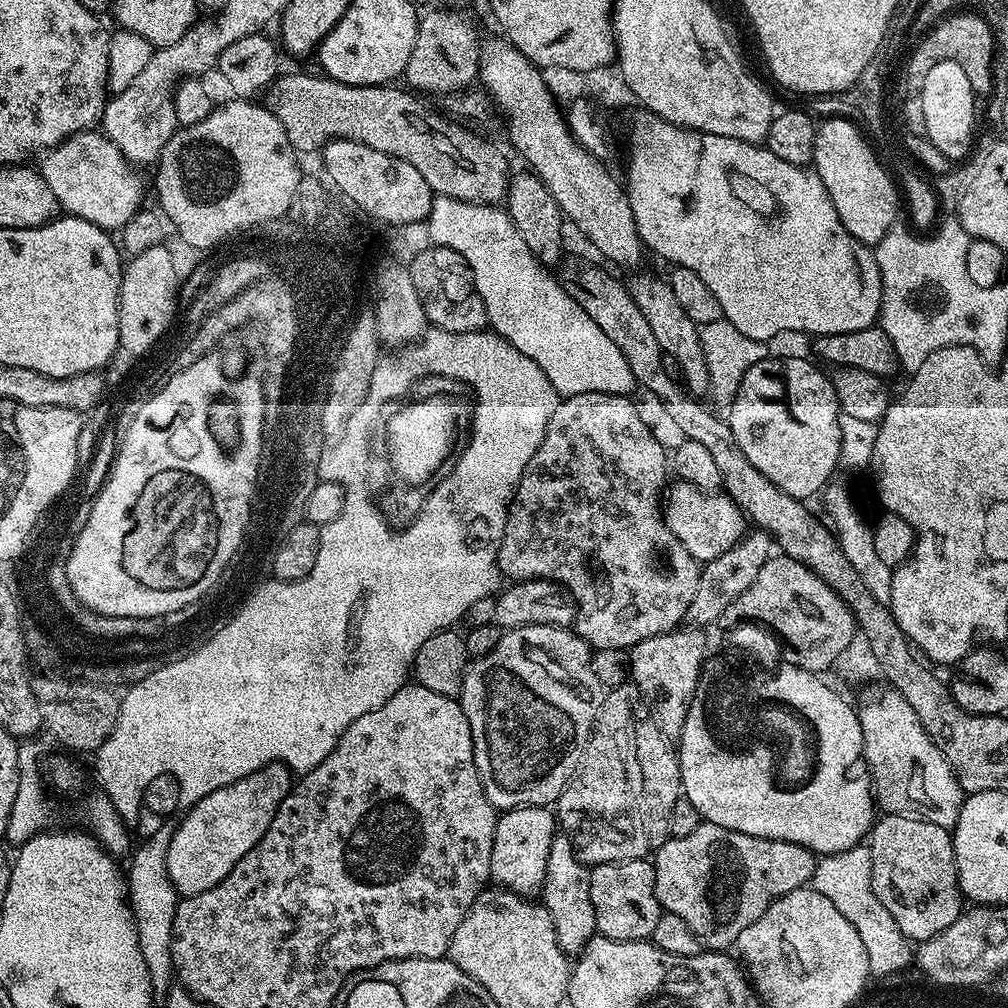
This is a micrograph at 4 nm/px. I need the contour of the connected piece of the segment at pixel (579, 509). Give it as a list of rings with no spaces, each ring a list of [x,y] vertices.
[[[591,392],[590,394],[578,394],[577,396],[565,396],[557,403],[554,414],[550,414],[548,429],[544,435],[544,440],[538,446],[534,458],[526,466],[516,489],[520,491],[520,508],[528,504],[528,512],[564,512],[568,520],[572,520],[572,528],[580,532],[580,540],[572,540],[572,552],[576,548],[584,548],[588,544],[588,596],[580,596],[580,601],[575,603],[576,618],[574,621],[574,631],[576,635],[582,637],[589,648],[593,650],[631,650],[638,642],[646,638],[654,638],[663,632],[671,632],[677,627],[679,620],[683,621],[688,614],[690,598],[694,598],[694,590],[698,590],[698,578],[700,577],[701,565],[674,538],[670,526],[666,526],[662,515],[662,493],[665,491],[666,483],[664,479],[670,476],[670,460],[666,455],[666,448],[656,441],[654,433],[648,429],[646,421],[640,417],[640,412],[631,404],[628,396],[615,396],[609,392]]]

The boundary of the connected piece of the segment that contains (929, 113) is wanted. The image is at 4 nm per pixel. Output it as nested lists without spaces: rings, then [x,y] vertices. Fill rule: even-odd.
[[[943,60],[938,66],[926,70],[921,92],[922,104],[918,115],[922,121],[923,135],[934,144],[946,158],[960,162],[972,148],[972,135],[976,132],[977,89],[966,70],[958,62]]]

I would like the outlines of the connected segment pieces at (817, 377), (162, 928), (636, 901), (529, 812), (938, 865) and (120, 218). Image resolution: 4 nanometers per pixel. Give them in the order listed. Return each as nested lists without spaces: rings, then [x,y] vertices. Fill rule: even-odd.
[[[788,356],[785,360],[767,358],[750,367],[750,370],[746,371],[745,376],[742,378],[741,385],[738,386],[737,394],[730,405],[732,413],[727,413],[726,416],[730,430],[734,430],[734,439],[738,441],[738,446],[742,446],[742,454],[746,454],[746,458],[750,458],[754,470],[766,474],[766,478],[770,482],[774,482],[774,486],[778,486],[778,490],[785,491],[786,494],[792,495],[803,502],[808,500],[807,496],[814,494],[816,496],[824,491],[826,485],[833,479],[832,471],[838,468],[840,464],[840,417],[842,413],[838,406],[838,398],[834,394],[831,379],[827,375],[823,376],[815,368],[817,365],[811,359],[809,360],[803,360],[800,356]]]
[[[165,826],[158,830],[158,834],[154,834],[154,838],[140,840],[128,868],[126,864],[128,903],[132,905],[132,917],[138,930],[138,946],[142,950],[143,960],[146,961],[153,993],[156,994],[167,993],[174,984],[170,942],[178,893],[176,887],[169,882],[166,870],[166,850],[171,837],[172,828]]]
[[[651,859],[595,865],[588,874],[596,931],[611,940],[648,940],[662,911],[656,897],[656,869]]]
[[[544,806],[510,808],[499,813],[494,830],[494,850],[490,854],[491,879],[499,887],[508,888],[525,898],[543,889],[546,862],[550,858],[552,837],[557,835],[558,821]]]
[[[884,814],[873,823],[870,847],[874,894],[878,894],[882,906],[890,910],[894,922],[898,922],[898,930],[902,930],[909,941],[934,938],[959,918],[962,893],[956,879],[956,855],[949,829],[917,820],[915,816]]]
[[[89,130],[74,134],[63,144],[47,149],[42,159],[44,161],[38,164],[40,176],[46,182],[46,186],[54,190],[57,205],[69,216],[77,216],[105,230],[120,230],[145,203],[144,180],[136,173],[139,171],[129,165],[122,150],[118,150],[118,146],[114,146],[114,142],[110,142],[103,131]]]

